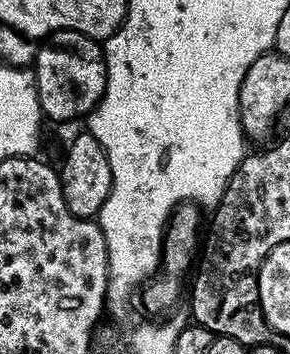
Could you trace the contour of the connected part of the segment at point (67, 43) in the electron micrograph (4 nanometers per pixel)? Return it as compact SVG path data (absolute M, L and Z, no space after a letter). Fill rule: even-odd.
M60 30L58 34L50 34L45 45L38 49L35 59L42 115L57 122L69 122L84 114L85 117L92 115L105 94L105 51L102 43L74 30Z

